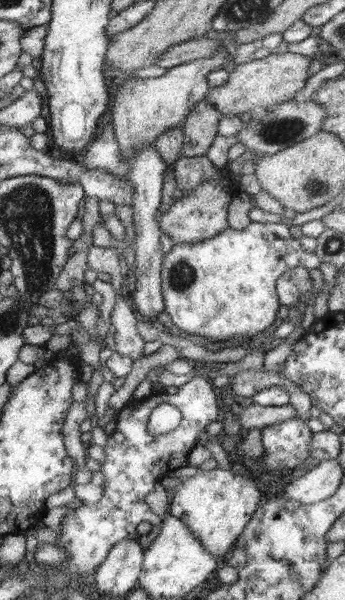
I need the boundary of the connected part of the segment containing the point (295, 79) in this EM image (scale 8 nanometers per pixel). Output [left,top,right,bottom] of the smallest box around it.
[204,52,315,117]

